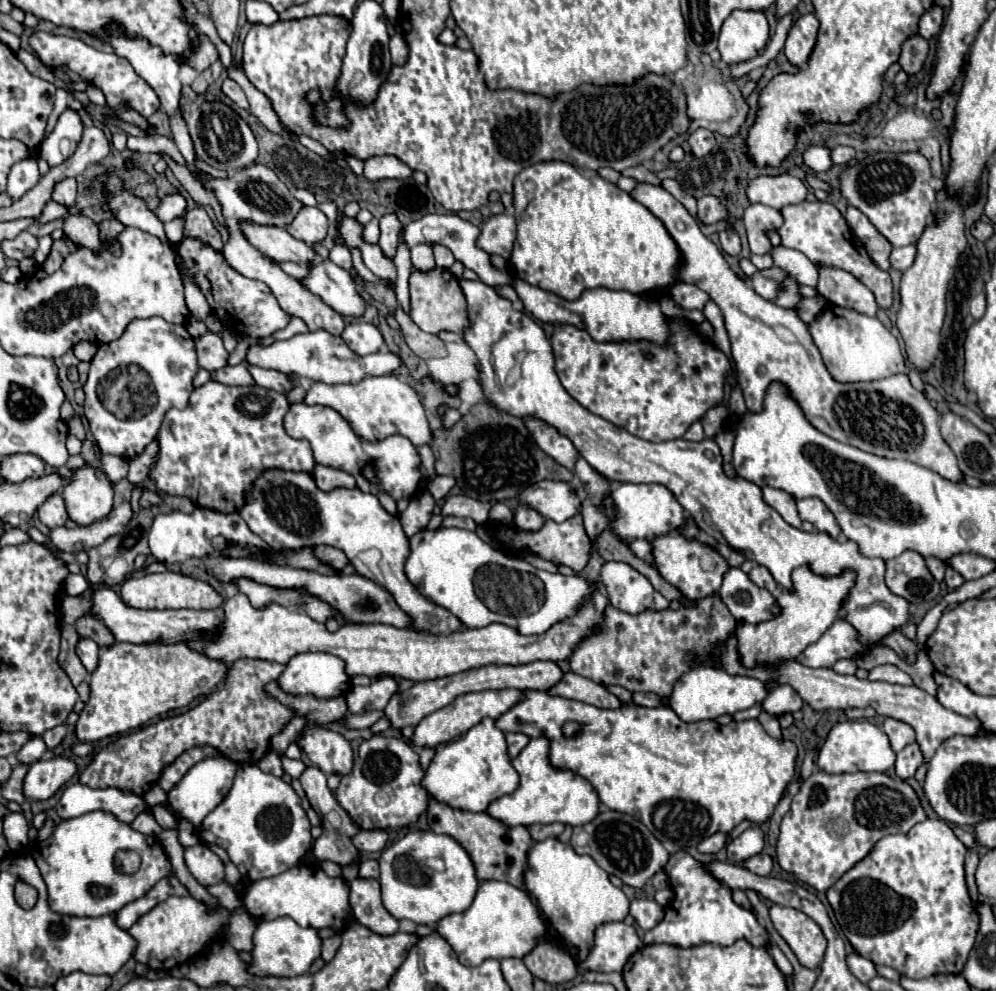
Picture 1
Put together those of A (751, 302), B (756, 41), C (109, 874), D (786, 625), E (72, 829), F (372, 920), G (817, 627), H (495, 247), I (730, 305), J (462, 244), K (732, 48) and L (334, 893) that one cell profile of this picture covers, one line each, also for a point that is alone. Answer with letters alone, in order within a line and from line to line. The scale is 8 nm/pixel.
A I
B K
C E
D G
F
H
J
L

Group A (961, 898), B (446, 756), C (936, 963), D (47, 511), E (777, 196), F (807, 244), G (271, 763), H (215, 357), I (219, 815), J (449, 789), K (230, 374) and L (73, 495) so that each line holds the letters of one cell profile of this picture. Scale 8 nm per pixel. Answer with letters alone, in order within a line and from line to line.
A C
B J
D
E
F
G
H
I
K
L

